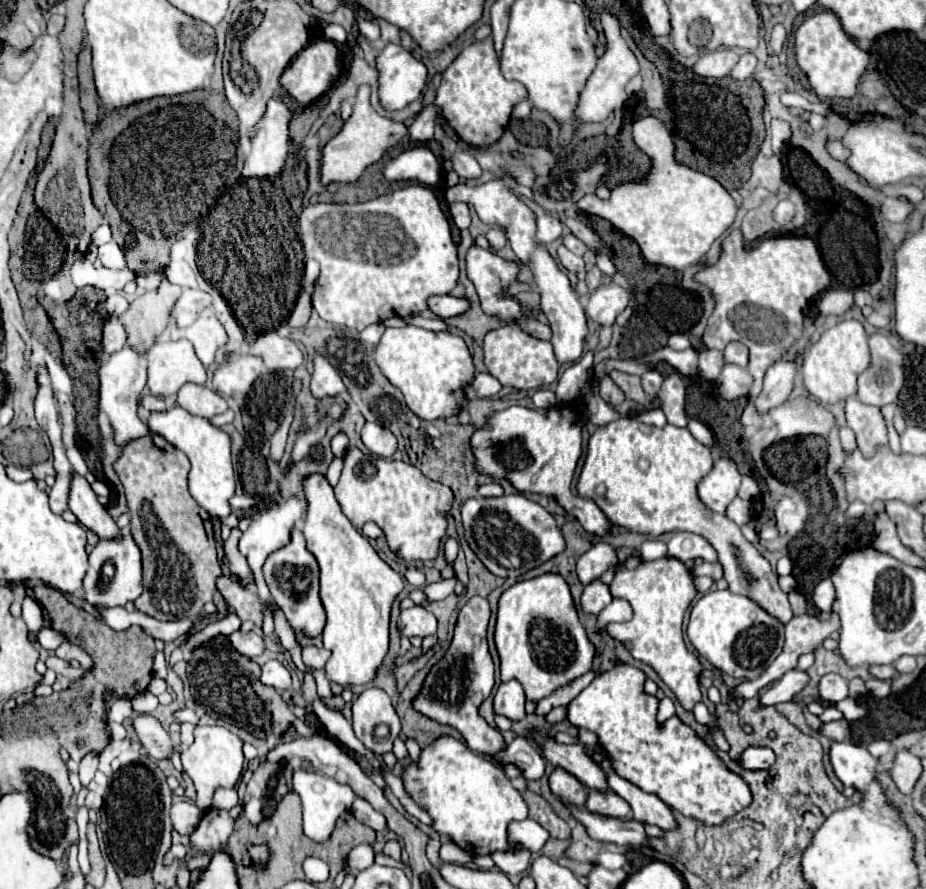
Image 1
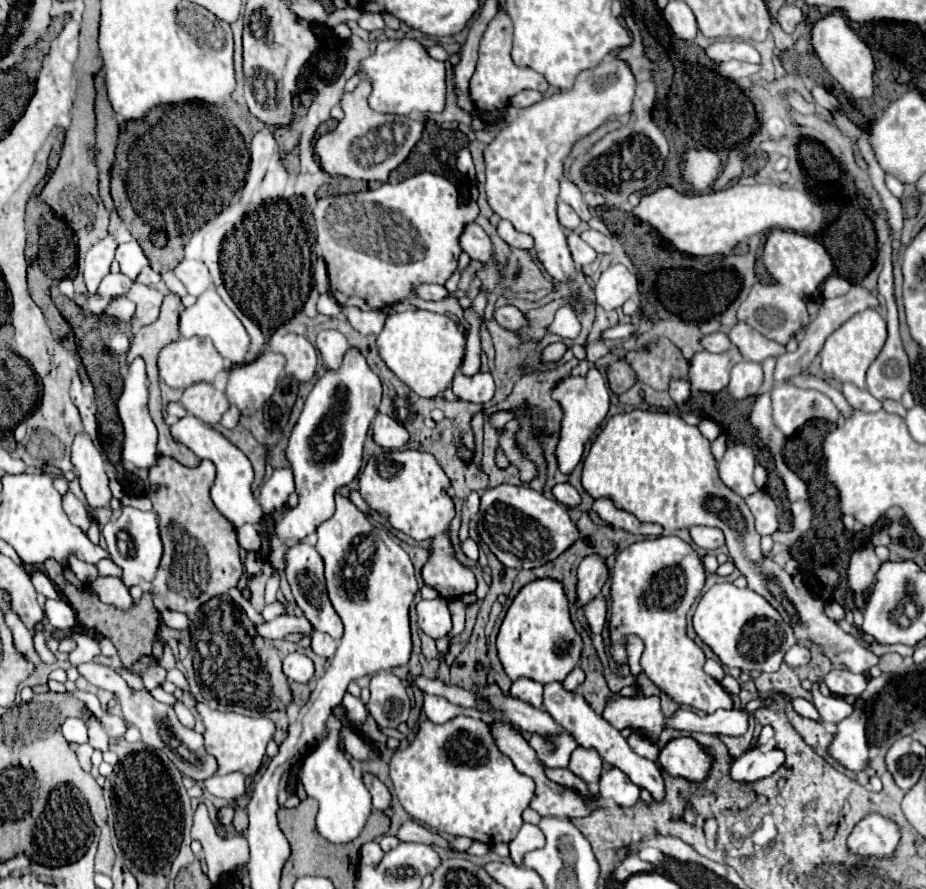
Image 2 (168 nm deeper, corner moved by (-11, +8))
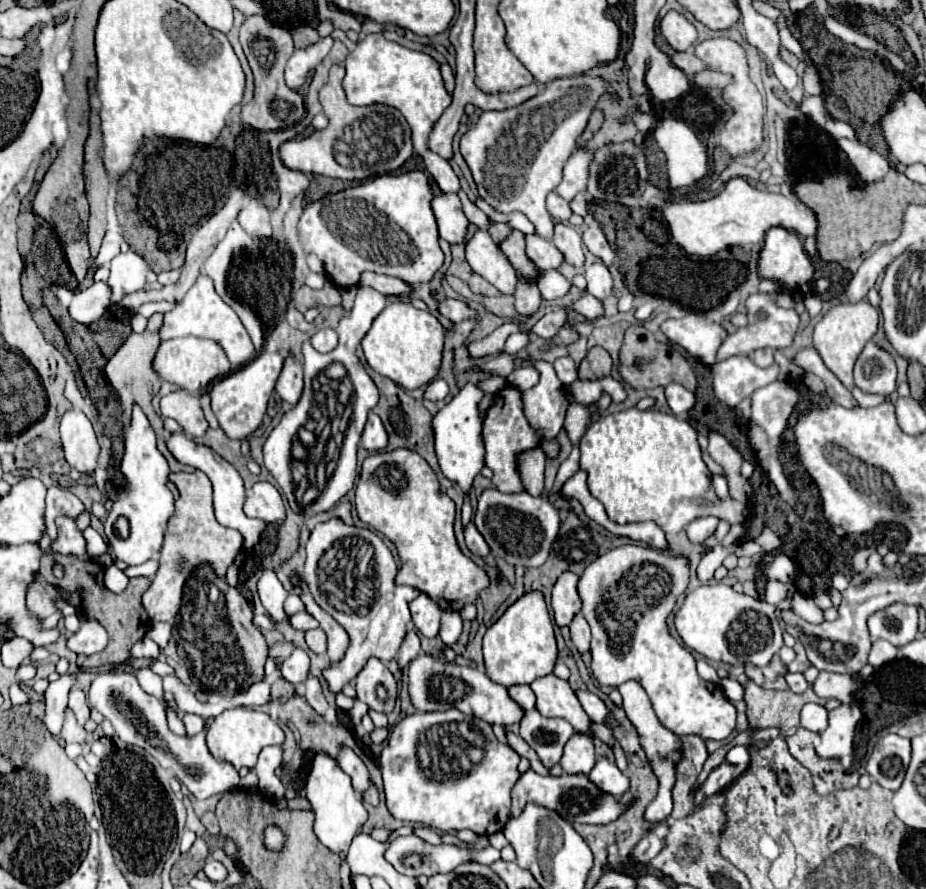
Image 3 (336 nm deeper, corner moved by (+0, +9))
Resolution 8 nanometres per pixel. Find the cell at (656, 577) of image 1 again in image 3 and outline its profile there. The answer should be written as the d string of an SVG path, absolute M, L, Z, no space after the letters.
M619 546L599 556L593 564L589 564L577 584L583 616L591 626L593 642L593 676L601 686L613 686L627 680L635 680L643 686L647 696L651 698L653 710L665 728L673 730L679 736L697 734L703 740L725 740L735 730L735 708L725 698L719 684L705 682L695 670L693 654L683 648L667 630L667 614L675 608L677 598L685 592L689 584L689 568L687 560L675 556L671 552L661 552L647 546Z

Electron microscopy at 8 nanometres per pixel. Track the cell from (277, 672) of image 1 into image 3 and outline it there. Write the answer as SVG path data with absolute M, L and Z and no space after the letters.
M295 648L293 654L283 662L281 674L291 684L305 682L305 678L309 676L309 656L301 648Z

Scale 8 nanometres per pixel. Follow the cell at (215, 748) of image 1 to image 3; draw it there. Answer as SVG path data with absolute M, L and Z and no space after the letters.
M231 708L217 716L217 720L209 726L207 746L217 760L231 762L237 770L253 768L257 764L257 756L265 746L279 746L285 742L285 734L279 724L261 710L249 708Z

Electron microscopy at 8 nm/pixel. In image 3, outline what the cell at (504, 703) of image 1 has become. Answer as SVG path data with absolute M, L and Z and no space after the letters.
M523 684L523 686L511 686L509 688L509 696L523 708L523 710L533 710L535 708L535 694L533 690Z

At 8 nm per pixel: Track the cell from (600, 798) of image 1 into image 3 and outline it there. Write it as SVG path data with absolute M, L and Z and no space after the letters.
M599 758L597 764L593 766L593 770L589 772L589 780L599 786L603 792L613 794L613 796L623 796L623 792L627 792L629 788L629 778L617 768L615 762L611 762L609 758Z

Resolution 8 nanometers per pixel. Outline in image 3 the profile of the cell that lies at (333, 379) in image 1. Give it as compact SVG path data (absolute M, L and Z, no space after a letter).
M321 328L311 336L311 344L317 352L331 352L337 346L337 332L333 328Z

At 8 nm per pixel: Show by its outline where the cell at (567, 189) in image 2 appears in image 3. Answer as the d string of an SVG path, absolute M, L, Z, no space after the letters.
M585 146L585 148L575 150L563 166L563 180L555 192L565 200L573 200L575 194L587 190L585 182L589 180L591 162L593 162L593 148Z

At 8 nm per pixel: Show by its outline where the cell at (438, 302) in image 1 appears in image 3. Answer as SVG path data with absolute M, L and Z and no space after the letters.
M365 272L359 278L359 286L371 286L381 294L407 294L409 292L409 284L401 282L399 278L393 276L383 276L383 274L375 274L375 272Z

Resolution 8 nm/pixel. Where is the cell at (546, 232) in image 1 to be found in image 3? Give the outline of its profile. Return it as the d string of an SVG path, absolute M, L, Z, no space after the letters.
M551 192L551 194L547 196L547 210L549 210L549 214L553 216L553 220L557 220L557 222L565 222L565 220L569 220L569 216L571 216L569 202L565 202L557 192Z

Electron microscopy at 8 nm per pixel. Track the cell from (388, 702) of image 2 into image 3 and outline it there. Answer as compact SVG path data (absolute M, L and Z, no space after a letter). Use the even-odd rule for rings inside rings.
M371 658L367 666L357 674L357 698L363 700L371 710L385 714L395 706L397 680L381 660ZM377 686L385 686L387 690L387 696L383 700L377 696Z

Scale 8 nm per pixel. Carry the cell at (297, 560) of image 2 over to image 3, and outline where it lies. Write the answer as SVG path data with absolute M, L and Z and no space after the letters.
M301 582L301 586L303 586L301 598L303 598L305 606L307 606L307 612L319 620L321 628L327 634L327 656L329 656L331 662L339 662L341 654L345 654L345 650L349 648L349 636L345 634L345 628L331 614L325 614L325 610L321 610L317 606L317 602L313 600L313 596L309 594L307 584Z

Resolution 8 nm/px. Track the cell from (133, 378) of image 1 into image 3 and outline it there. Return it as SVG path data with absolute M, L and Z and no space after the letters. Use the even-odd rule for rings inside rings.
M133 406L133 418L129 424L125 424L125 456L121 462L121 472L127 478L127 484L123 490L117 490L117 500L113 502L113 508L105 520L105 534L107 540L113 544L113 554L117 556L117 560L123 560L133 566L147 562L153 556L153 552L161 548L167 522L175 510L173 494L167 488L171 474L169 464L157 450L155 432L139 406ZM119 516L127 516L131 524L129 538L125 540L119 538L119 534L115 532L115 520Z

